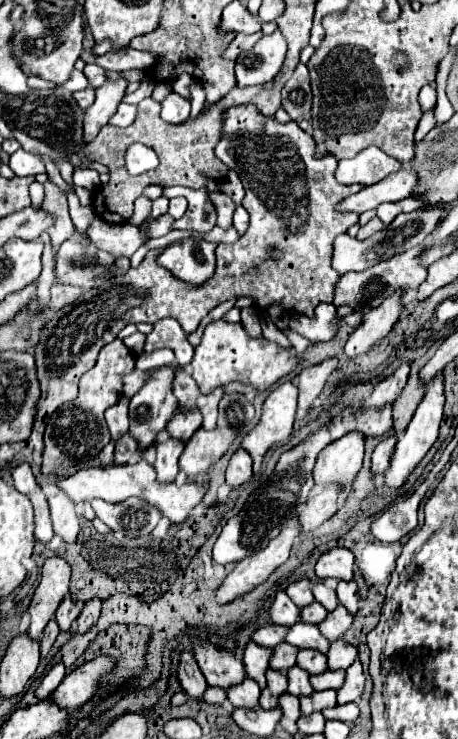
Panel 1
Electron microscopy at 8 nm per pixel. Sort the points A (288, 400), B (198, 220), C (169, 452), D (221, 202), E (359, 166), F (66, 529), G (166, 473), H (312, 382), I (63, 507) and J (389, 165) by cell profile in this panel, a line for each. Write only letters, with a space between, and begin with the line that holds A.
A
B
C G
D
E J
F I
H

